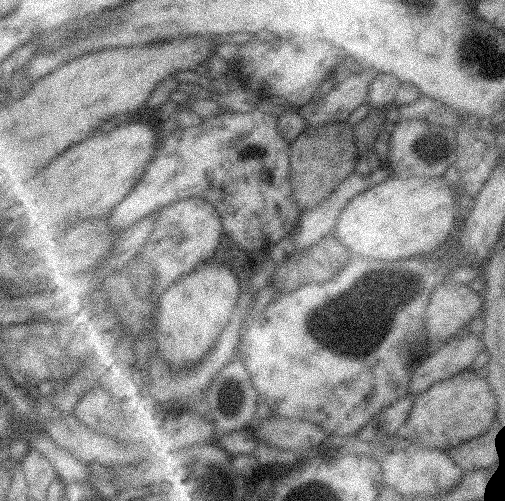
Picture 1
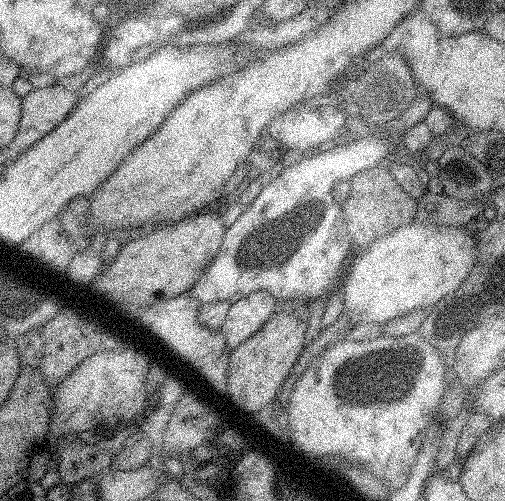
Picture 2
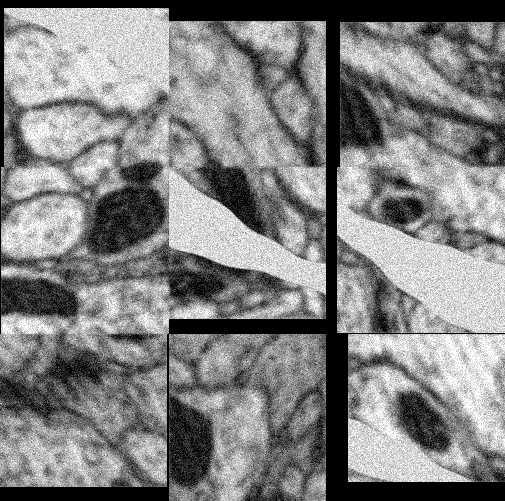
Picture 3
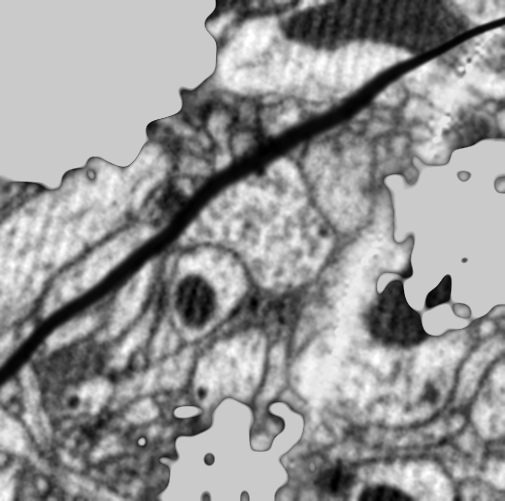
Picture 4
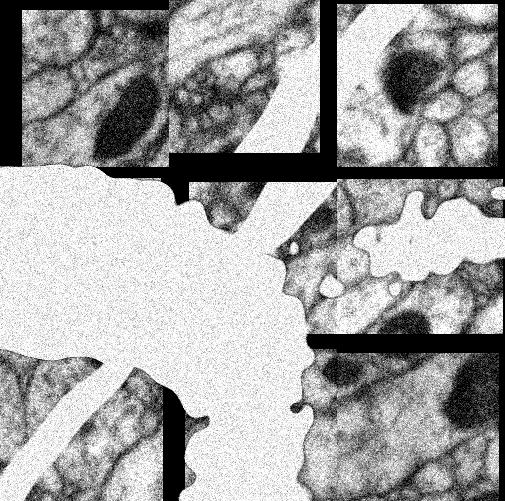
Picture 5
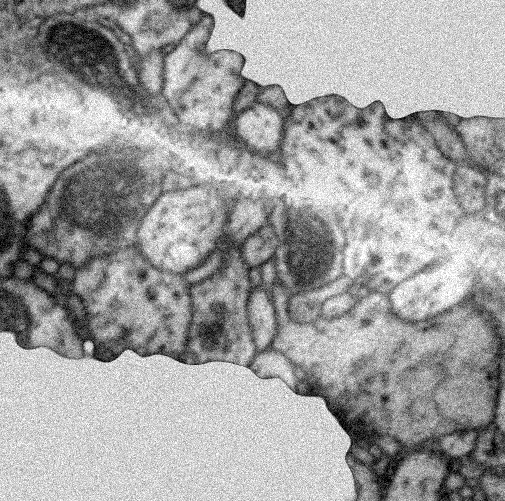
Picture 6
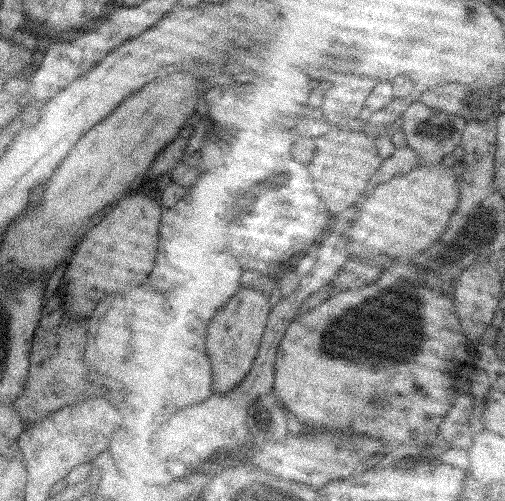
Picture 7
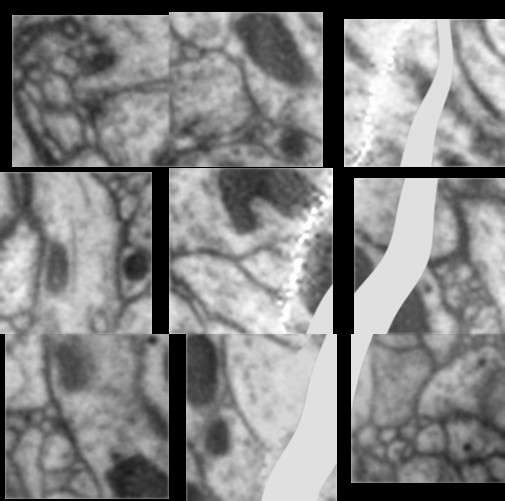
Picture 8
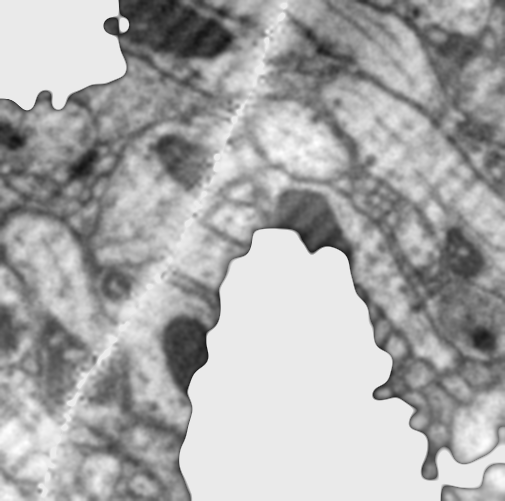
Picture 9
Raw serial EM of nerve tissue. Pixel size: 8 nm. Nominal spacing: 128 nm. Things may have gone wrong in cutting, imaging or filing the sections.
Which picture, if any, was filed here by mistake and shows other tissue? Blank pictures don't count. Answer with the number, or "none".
6

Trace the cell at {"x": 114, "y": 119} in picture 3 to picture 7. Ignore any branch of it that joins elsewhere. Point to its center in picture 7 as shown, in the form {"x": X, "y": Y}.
{"x": 234, "y": 336}

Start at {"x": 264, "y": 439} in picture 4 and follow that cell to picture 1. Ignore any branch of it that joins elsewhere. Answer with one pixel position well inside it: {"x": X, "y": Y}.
{"x": 181, "y": 431}

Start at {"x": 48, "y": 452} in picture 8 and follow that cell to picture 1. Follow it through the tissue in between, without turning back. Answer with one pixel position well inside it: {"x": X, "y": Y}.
{"x": 415, "y": 470}

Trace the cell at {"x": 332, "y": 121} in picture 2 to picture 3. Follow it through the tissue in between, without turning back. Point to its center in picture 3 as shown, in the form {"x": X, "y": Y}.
{"x": 448, "y": 55}

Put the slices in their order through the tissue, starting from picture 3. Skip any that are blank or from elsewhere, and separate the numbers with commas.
3, 5, 8, 9, 2, 7, 1, 4

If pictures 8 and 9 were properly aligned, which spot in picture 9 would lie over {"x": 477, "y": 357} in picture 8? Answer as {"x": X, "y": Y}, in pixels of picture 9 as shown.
{"x": 427, "y": 286}

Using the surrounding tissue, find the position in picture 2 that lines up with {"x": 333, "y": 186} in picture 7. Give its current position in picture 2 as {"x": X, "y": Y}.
{"x": 362, "y": 226}

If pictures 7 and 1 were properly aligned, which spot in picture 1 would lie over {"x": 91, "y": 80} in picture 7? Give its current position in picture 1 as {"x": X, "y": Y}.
{"x": 108, "y": 6}

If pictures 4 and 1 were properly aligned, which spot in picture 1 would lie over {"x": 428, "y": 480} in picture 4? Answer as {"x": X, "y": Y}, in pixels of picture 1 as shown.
{"x": 361, "y": 479}

